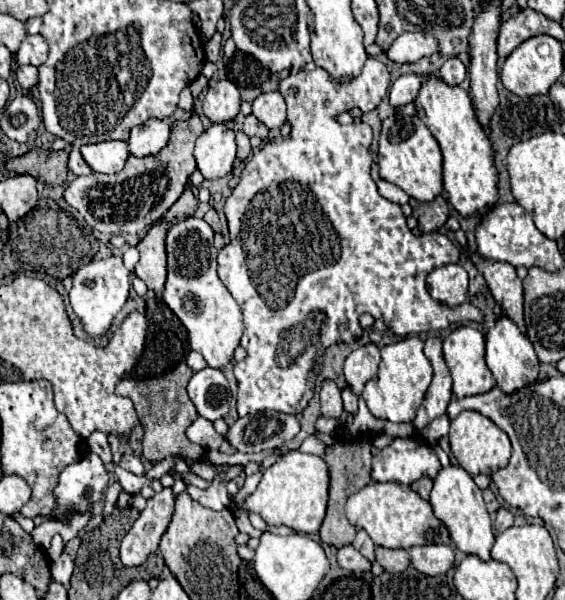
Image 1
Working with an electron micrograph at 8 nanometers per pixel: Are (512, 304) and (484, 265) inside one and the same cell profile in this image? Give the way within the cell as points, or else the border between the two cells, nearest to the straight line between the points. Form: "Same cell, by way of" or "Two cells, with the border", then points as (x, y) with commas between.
Same cell, by way of (514, 290), (491, 280)

